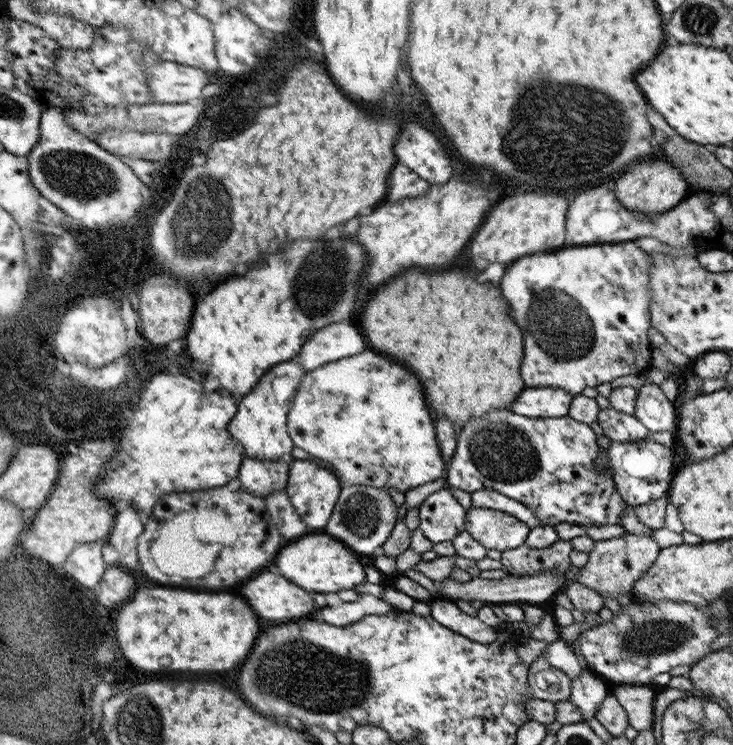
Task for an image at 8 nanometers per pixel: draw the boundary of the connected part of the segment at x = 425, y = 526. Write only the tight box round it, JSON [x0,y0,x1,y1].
[418,488,465,544]

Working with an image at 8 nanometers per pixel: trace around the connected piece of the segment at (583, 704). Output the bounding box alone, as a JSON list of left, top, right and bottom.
[569,671,607,722]

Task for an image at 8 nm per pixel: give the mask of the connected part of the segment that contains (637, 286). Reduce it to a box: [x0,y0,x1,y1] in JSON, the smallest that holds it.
[499,242,650,395]

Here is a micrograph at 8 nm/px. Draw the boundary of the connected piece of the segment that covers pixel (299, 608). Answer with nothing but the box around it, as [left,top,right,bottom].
[243,572,313,620]

